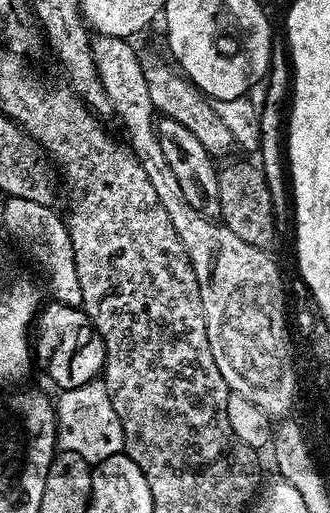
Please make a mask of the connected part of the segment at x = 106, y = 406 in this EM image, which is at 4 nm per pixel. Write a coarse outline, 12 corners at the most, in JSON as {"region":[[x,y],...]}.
{"region":[[101,380],[56,397],[56,445],[93,466],[123,452]]}

